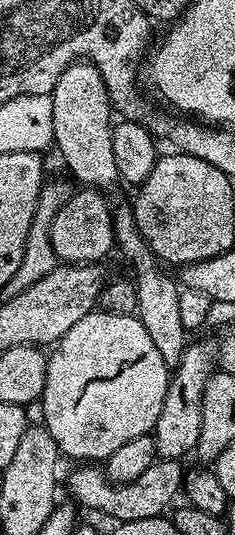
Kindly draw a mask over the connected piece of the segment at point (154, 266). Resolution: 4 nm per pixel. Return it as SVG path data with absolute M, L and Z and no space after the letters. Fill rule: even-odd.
M132 203L116 205L113 208L113 243L116 251L122 252L129 259L131 267L137 271L135 283L137 286L137 310L136 317L143 322L143 330L151 334L151 342L155 342L159 354L163 354L163 362L170 370L177 367L183 358L183 350L191 342L190 333L183 326L183 318L179 315L179 298L181 288L178 281L173 280L164 272L153 251L147 246L139 226L135 222Z

